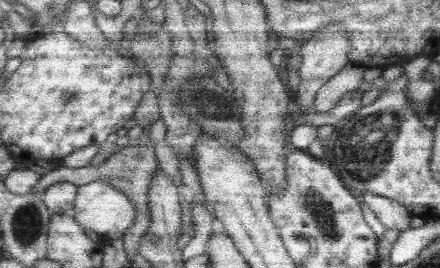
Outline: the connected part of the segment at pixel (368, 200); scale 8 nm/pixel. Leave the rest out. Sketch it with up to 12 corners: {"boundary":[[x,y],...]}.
{"boundary":[[366,193],[362,201],[386,229],[408,231],[412,219],[406,205]]}

